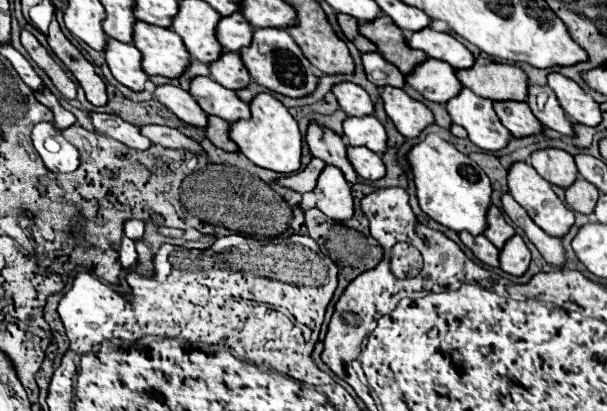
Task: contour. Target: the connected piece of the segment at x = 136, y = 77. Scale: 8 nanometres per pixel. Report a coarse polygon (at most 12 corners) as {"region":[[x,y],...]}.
{"region":[[108,40],[112,76],[132,92],[146,90],[148,74],[132,44]]}

